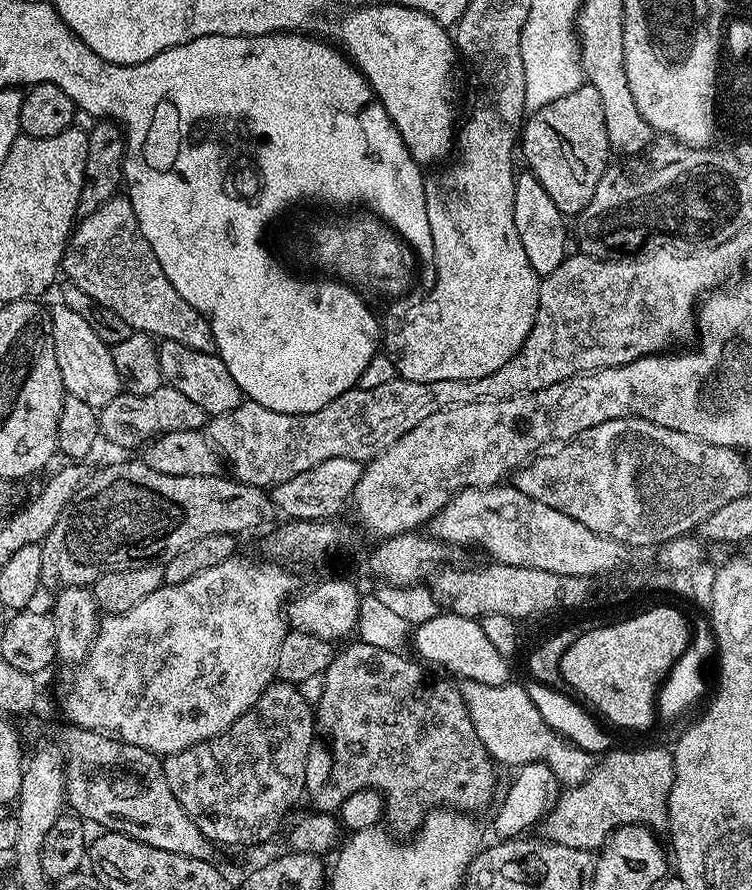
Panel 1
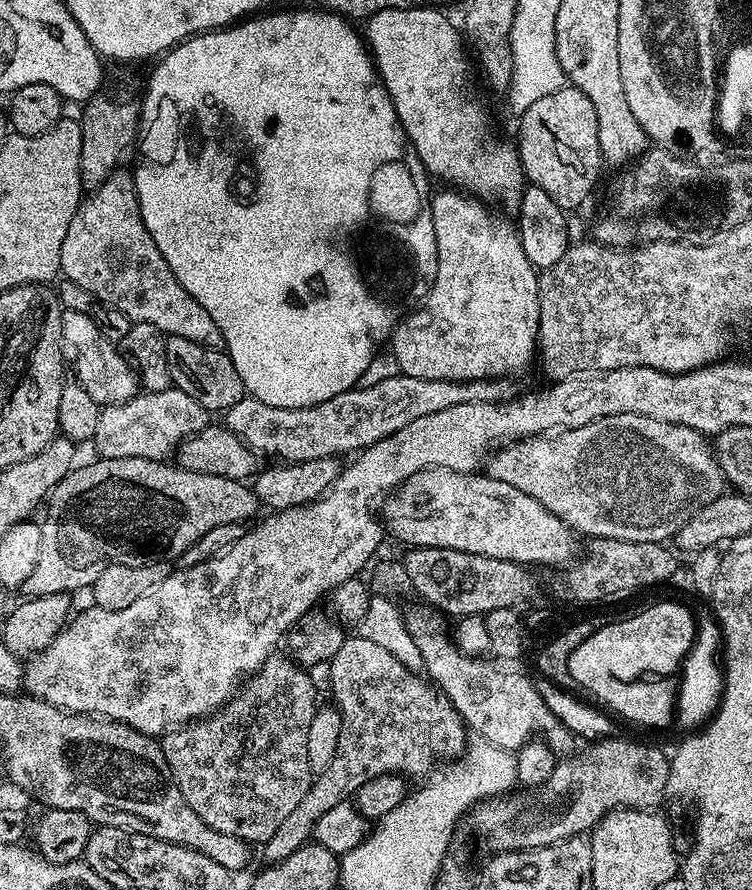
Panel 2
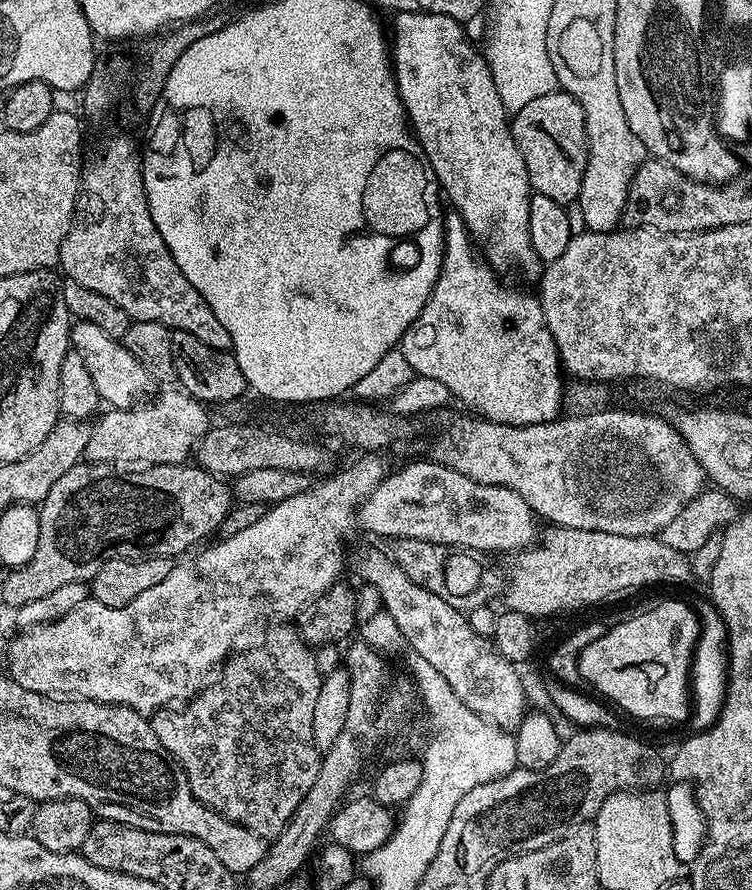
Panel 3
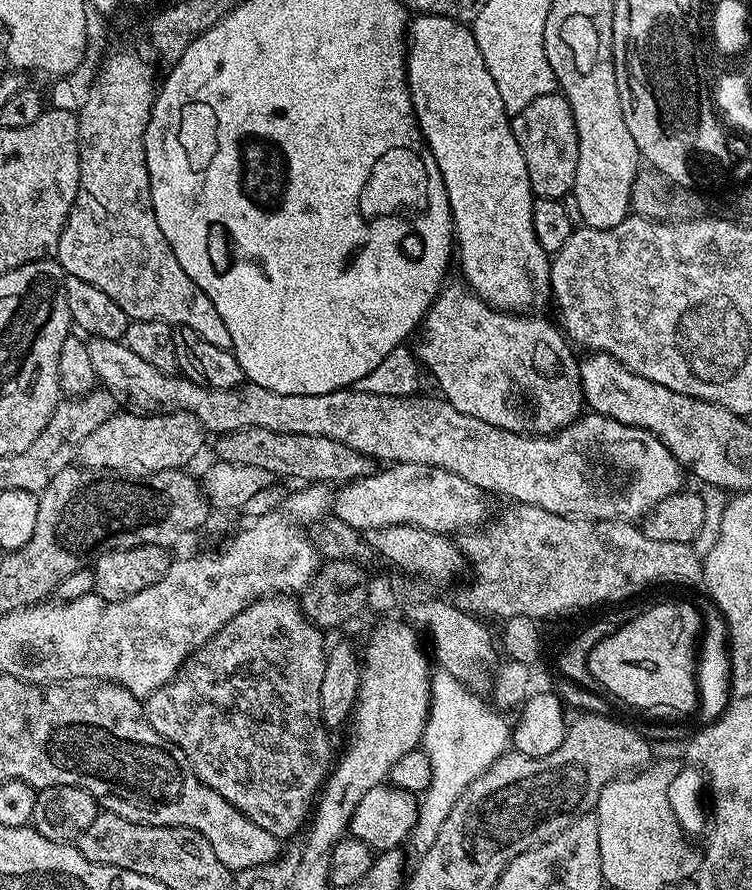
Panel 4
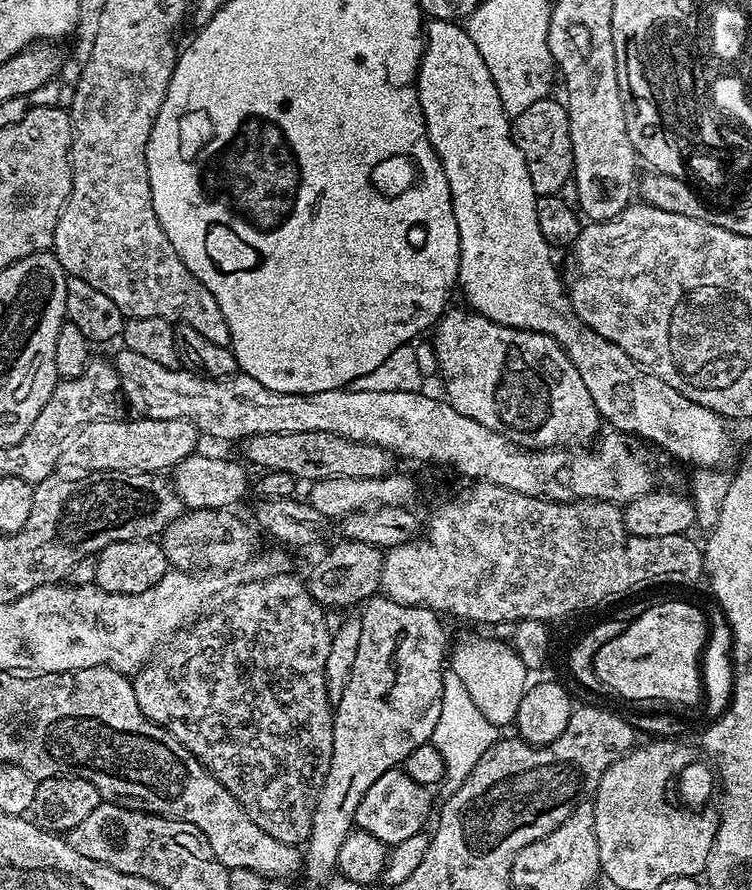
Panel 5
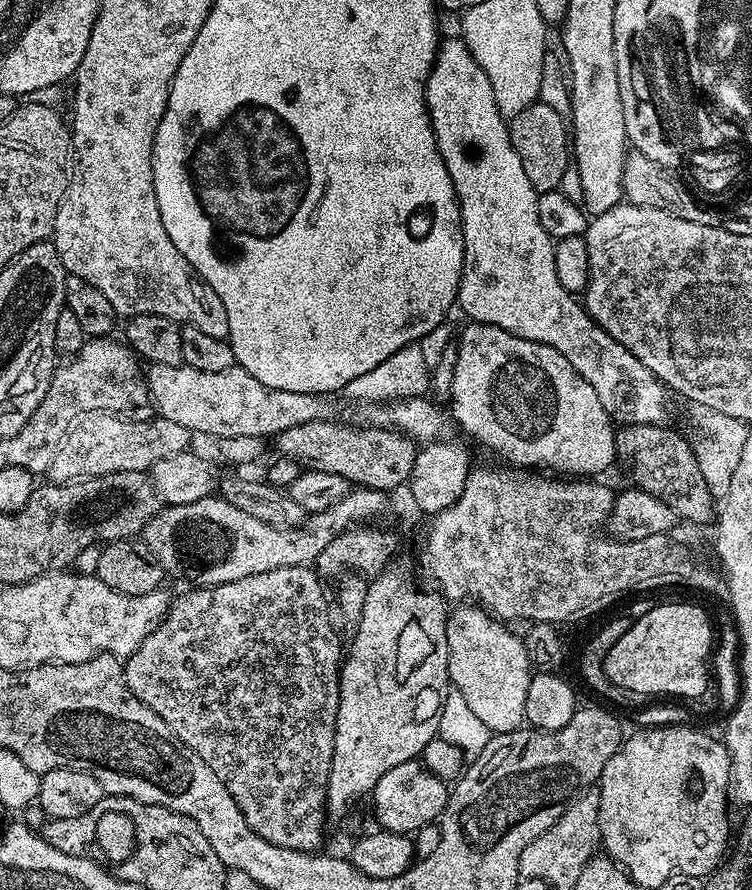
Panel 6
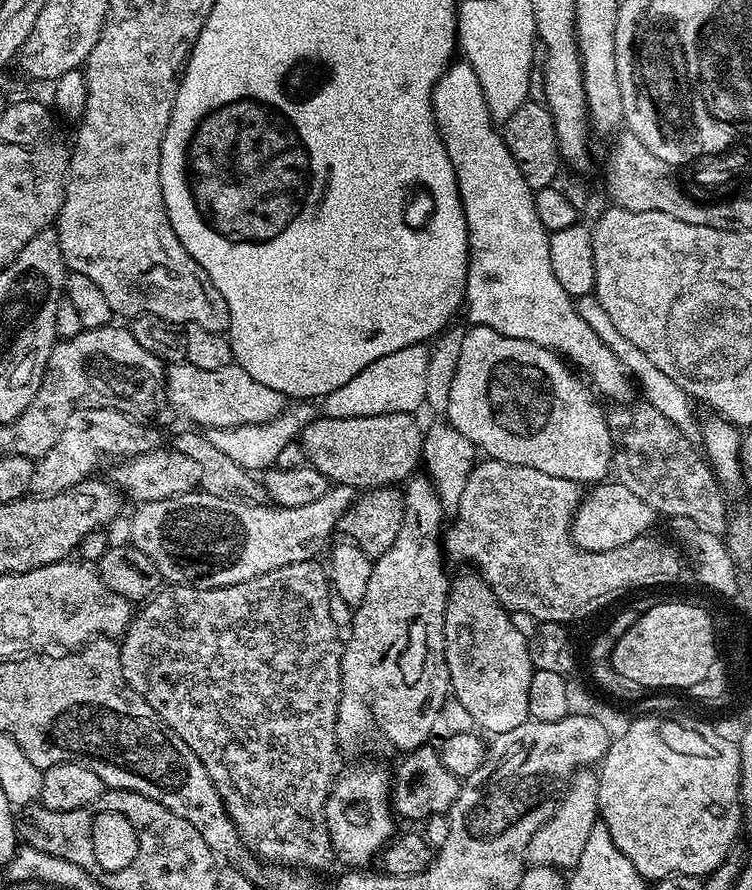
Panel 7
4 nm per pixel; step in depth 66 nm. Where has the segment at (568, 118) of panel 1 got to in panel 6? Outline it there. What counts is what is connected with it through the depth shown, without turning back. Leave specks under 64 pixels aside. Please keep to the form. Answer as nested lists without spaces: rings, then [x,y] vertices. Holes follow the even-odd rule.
[[[545,102],[532,104],[522,114],[511,117],[508,133],[512,139],[514,150],[518,150],[518,158],[522,158],[522,167],[526,169],[526,178],[530,178],[530,186],[534,186],[537,194],[555,192],[561,187],[564,175],[570,172],[570,128],[560,117],[556,108]]]

